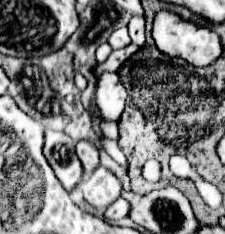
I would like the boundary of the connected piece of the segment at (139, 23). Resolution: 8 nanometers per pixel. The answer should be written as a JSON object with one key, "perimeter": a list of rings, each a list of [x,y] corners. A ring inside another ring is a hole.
{"perimeter":[[[133,16],[127,25],[131,42],[136,42],[140,48],[145,44],[145,18],[144,16]]]}

